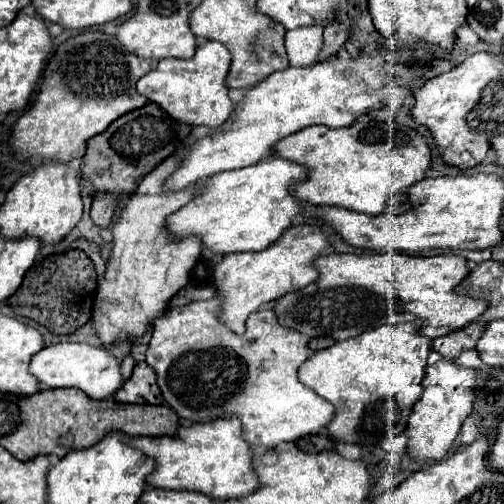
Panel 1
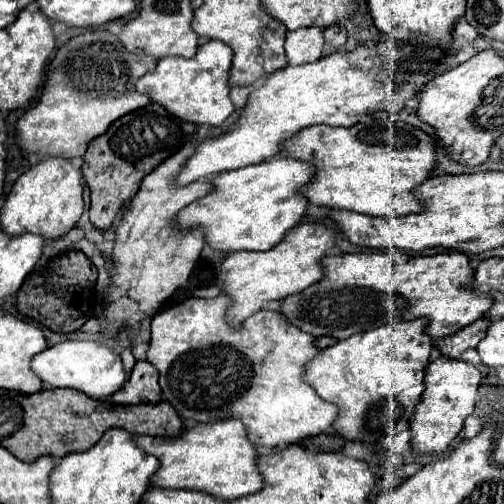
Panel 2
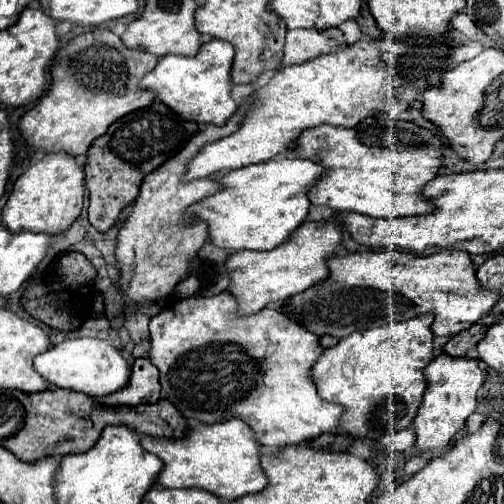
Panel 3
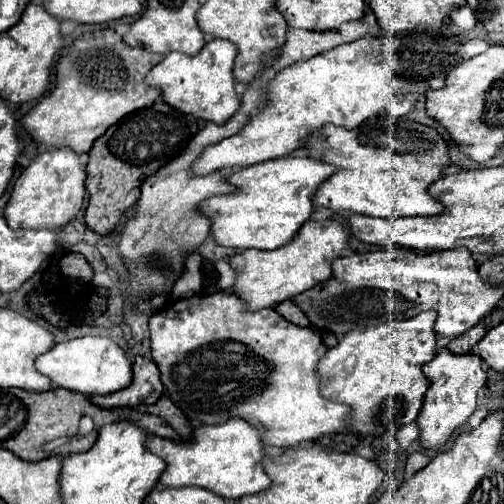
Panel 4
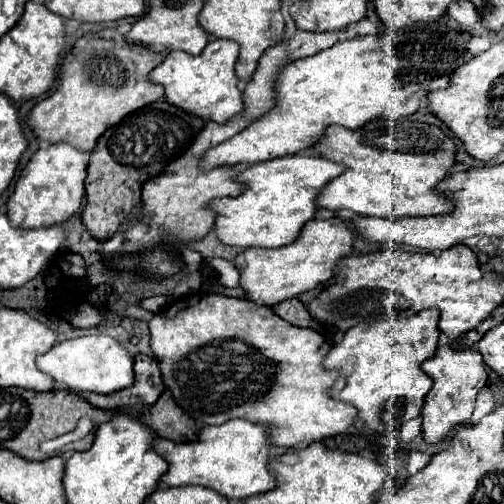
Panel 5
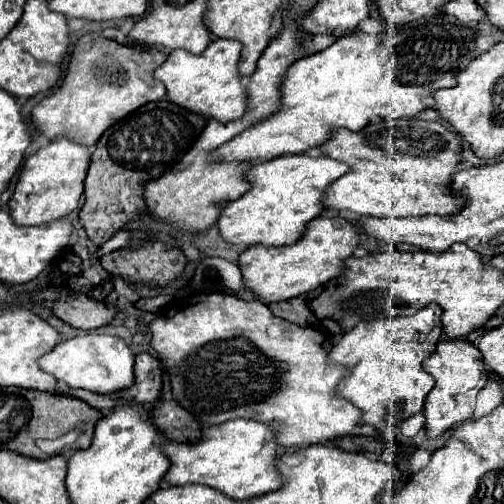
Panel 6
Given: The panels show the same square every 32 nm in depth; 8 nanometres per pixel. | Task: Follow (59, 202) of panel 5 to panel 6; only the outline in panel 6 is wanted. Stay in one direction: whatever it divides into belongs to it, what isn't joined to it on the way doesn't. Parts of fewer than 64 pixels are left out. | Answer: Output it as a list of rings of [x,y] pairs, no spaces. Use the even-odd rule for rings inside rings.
[[[66,136],[50,140],[48,146],[28,156],[20,172],[16,190],[10,198],[10,214],[16,220],[16,224],[28,224],[28,226],[50,224],[76,210],[84,190],[82,182],[88,172],[88,164],[90,164],[90,148],[72,142]]]

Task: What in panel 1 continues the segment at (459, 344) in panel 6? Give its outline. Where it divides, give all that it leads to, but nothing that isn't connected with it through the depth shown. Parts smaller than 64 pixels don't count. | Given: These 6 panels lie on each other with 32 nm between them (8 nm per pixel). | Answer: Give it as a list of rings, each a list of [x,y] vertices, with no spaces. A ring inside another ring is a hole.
[[[440,360],[434,366],[426,368],[422,384],[422,398],[408,418],[408,452],[416,460],[442,460],[456,440],[464,418],[472,412],[478,388],[478,370],[450,360]]]

